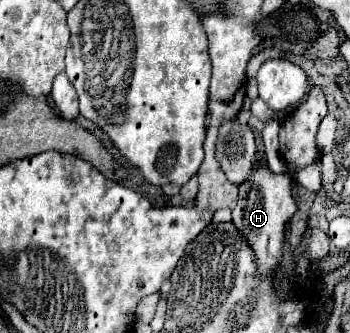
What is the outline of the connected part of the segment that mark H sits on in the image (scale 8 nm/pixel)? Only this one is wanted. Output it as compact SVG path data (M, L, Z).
M257 165L251 173L249 181L239 185L239 201L233 209L233 225L245 237L249 247L255 253L259 265L259 277L273 277L283 259L283 245L285 245L285 225L295 215L297 203L291 197L291 179L283 173L277 175L269 171L265 165Z

